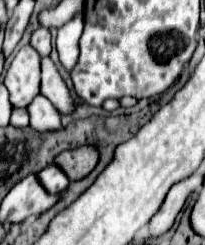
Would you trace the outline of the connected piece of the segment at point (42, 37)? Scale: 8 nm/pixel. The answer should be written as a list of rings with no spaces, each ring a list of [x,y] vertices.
[[[39,26],[33,36],[31,36],[31,46],[41,54],[41,56],[49,56],[51,52],[51,34],[45,26]]]

